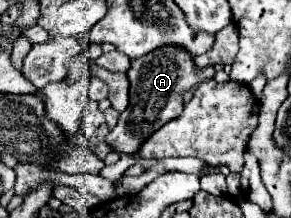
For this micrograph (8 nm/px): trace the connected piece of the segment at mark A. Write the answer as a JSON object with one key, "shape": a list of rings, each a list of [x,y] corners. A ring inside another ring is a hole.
{"shape":[[[162,47],[162,51],[152,51],[142,59],[132,59],[132,67],[128,71],[130,79],[130,105],[124,113],[120,113],[118,123],[106,135],[106,143],[116,153],[136,153],[140,145],[162,125],[182,113],[182,95],[190,87],[214,77],[214,67],[206,67],[198,71],[194,67],[194,59],[186,55],[186,51],[178,51],[176,47]]]}

